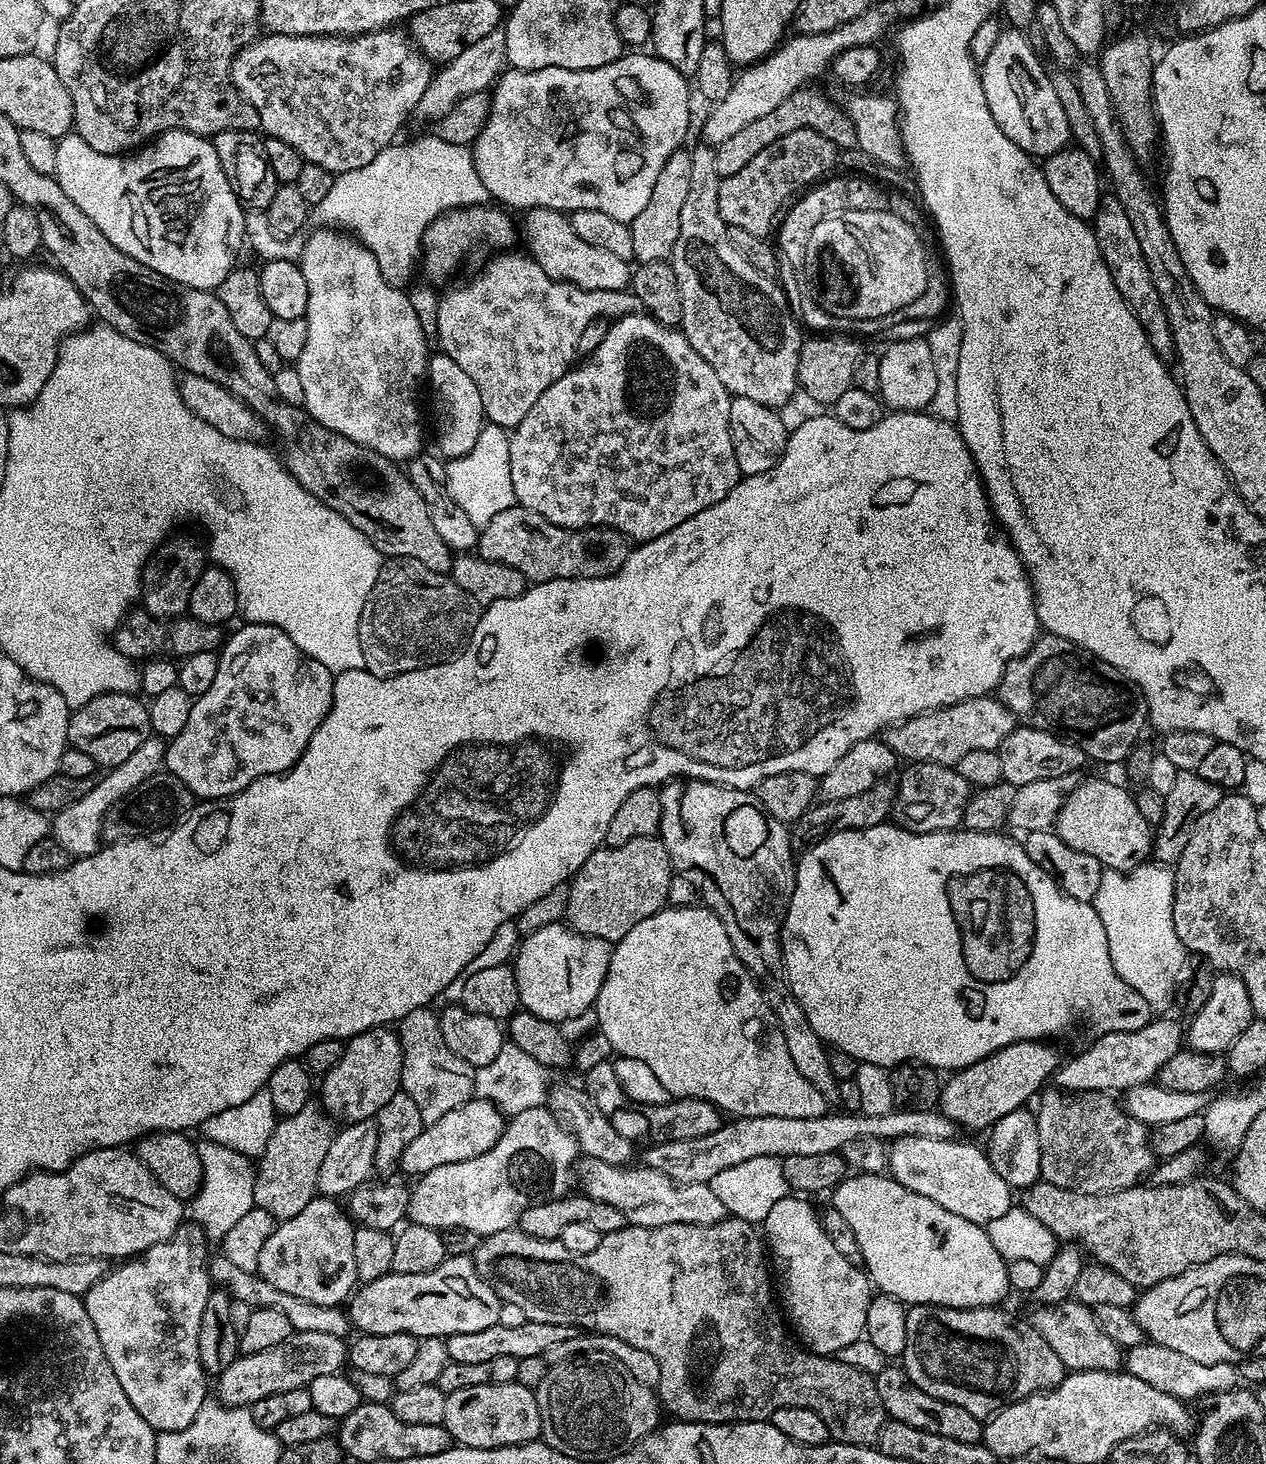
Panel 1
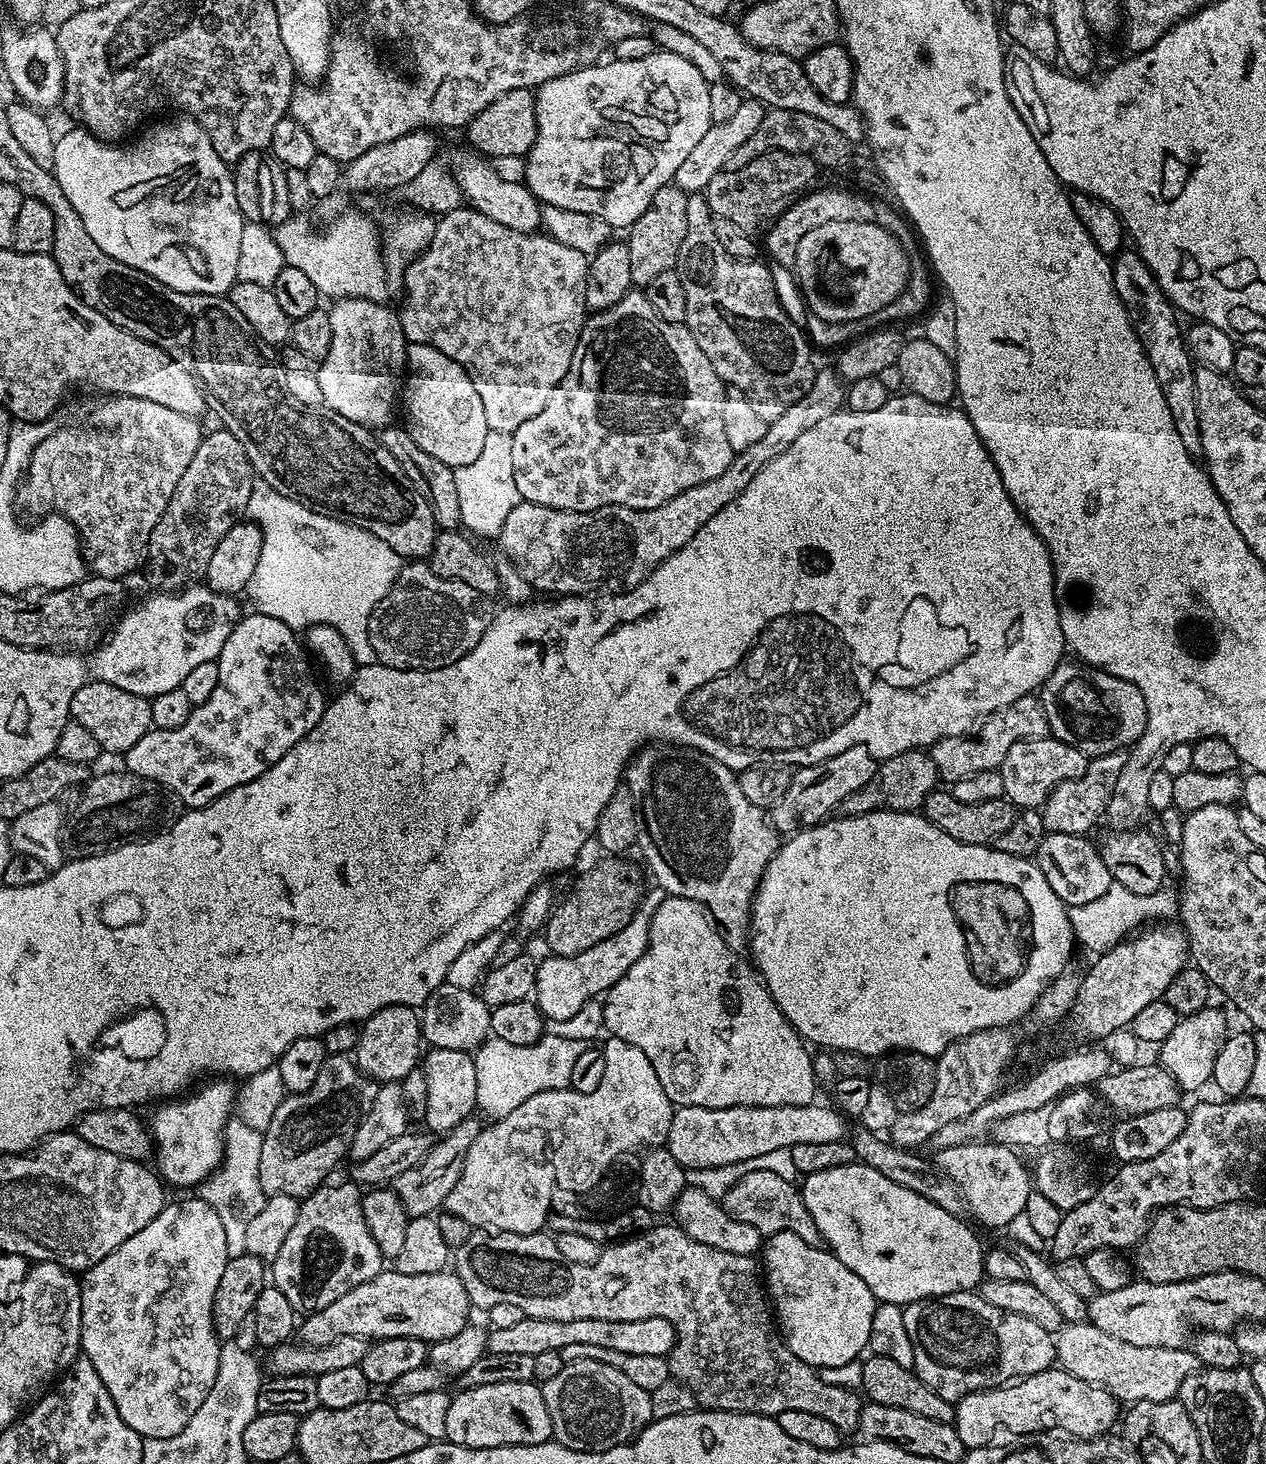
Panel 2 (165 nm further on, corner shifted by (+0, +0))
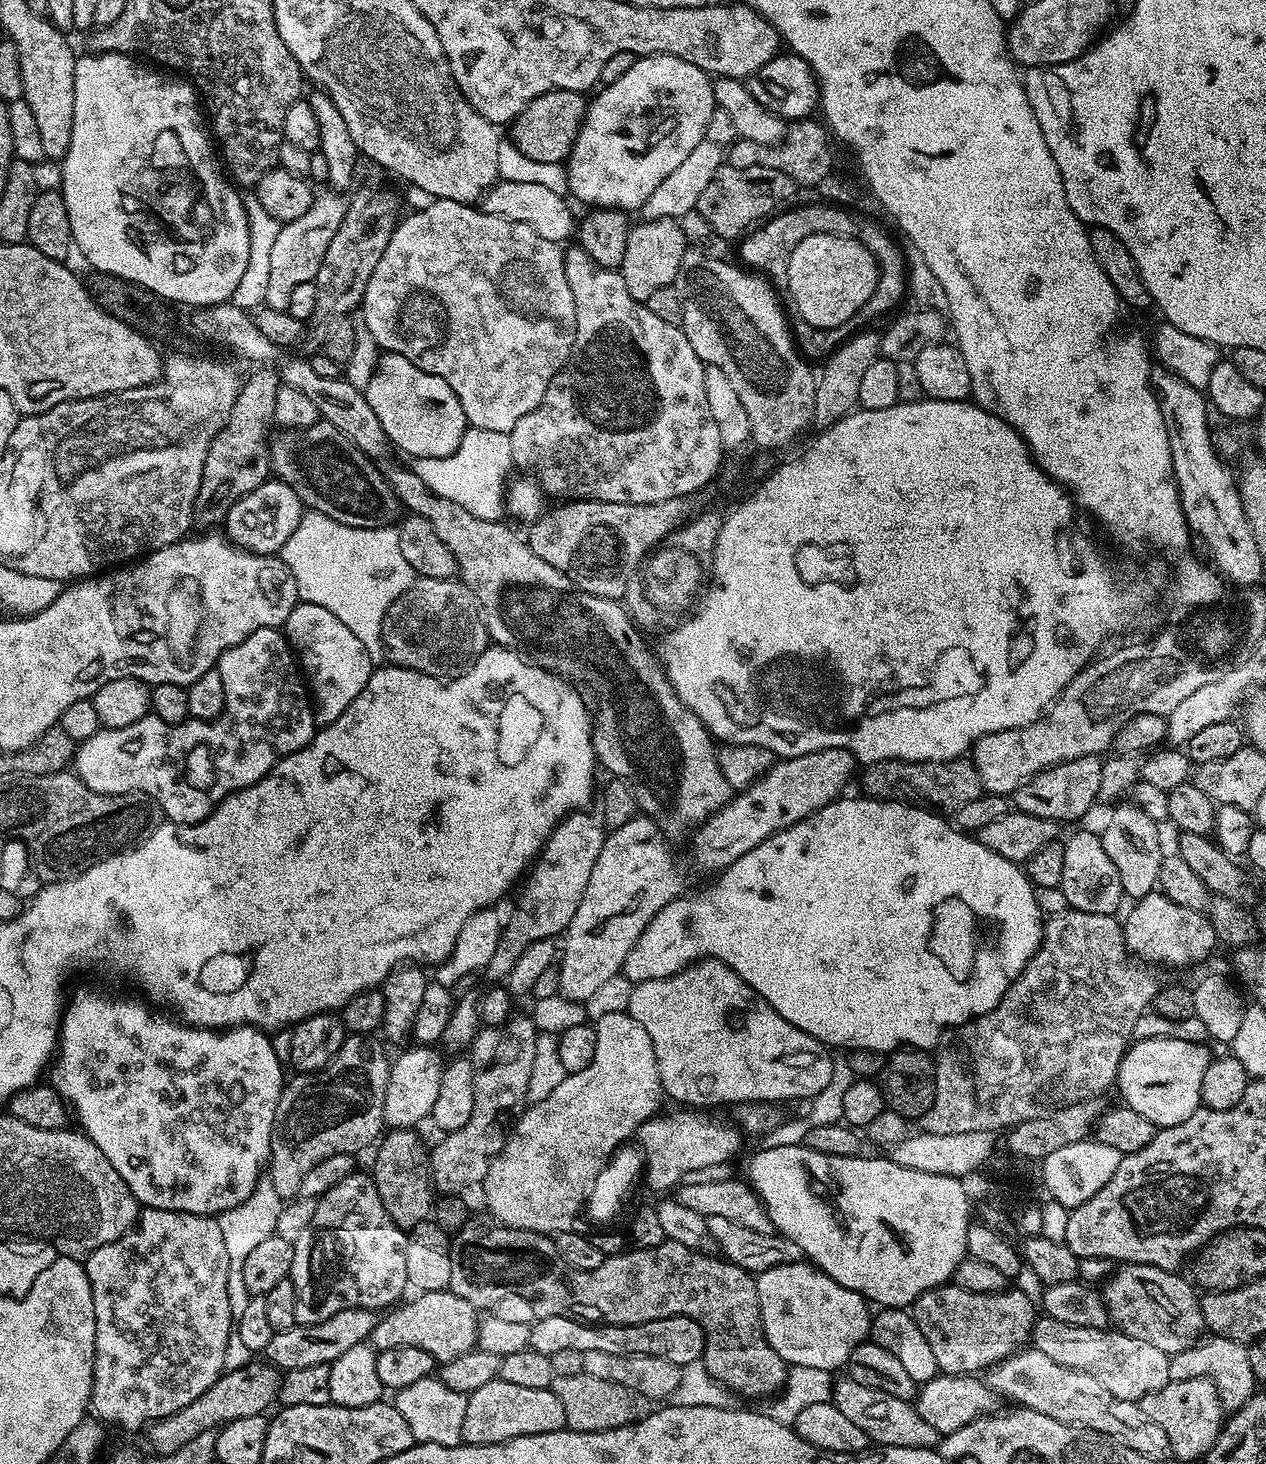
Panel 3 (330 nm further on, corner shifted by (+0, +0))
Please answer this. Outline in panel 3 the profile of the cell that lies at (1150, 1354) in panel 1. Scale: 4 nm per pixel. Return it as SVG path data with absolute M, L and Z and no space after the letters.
M1041 1315L1032 1327L1030 1344L1042 1350L1046 1358L1058 1362L1058 1366L1090 1374L1090 1378L1106 1386L1106 1390L1110 1390L1110 1394L1119 1400L1138 1402L1147 1392L1162 1390L1162 1386L1166 1386L1169 1381L1169 1353L1158 1350L1158 1346L1149 1346L1147 1342L1138 1342L1138 1338L1130 1338L1119 1330L1070 1326L1066 1322Z

